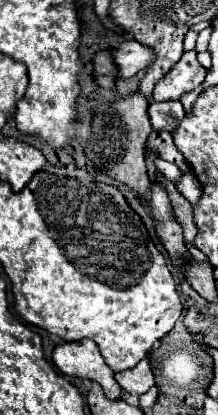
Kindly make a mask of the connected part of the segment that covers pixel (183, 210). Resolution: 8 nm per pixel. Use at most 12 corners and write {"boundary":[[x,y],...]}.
{"boundary":[[164,176],[176,218],[184,228],[184,240],[194,246],[196,222],[192,204]]}

